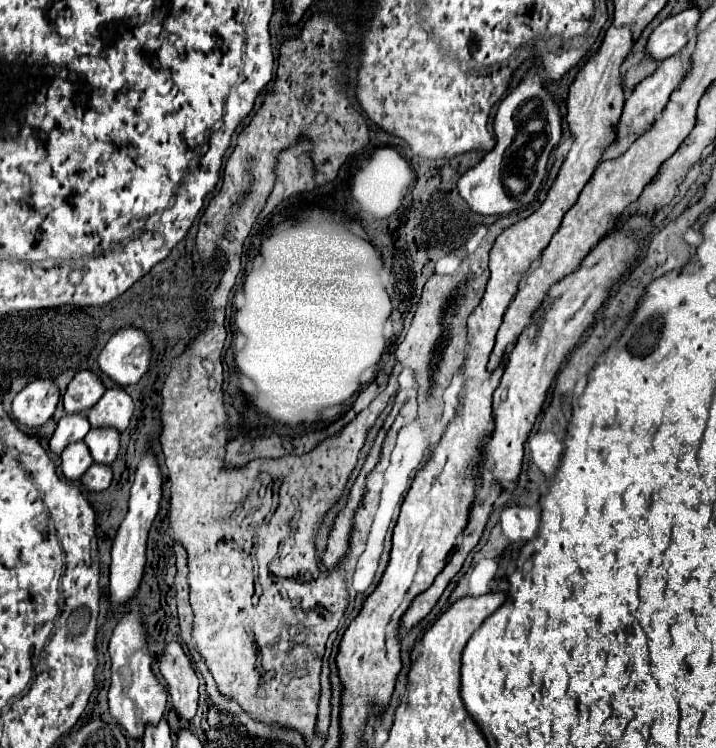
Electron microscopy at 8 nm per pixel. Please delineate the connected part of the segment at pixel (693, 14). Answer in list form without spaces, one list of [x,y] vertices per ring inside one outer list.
[[[689,7],[681,11],[679,15],[667,17],[659,27],[653,29],[653,33],[647,39],[645,53],[651,55],[655,61],[665,61],[667,57],[677,55],[687,45],[687,31],[693,29],[699,21],[699,9]]]

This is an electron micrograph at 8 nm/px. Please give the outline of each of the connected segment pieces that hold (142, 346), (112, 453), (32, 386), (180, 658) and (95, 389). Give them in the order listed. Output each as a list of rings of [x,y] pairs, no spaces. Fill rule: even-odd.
[[[125,327],[117,331],[99,355],[99,369],[113,379],[117,385],[137,383],[147,367],[151,357],[151,343],[147,335],[135,327]]]
[[[115,429],[89,431],[87,439],[83,439],[83,441],[91,449],[91,455],[93,455],[95,463],[111,465],[117,459],[117,453],[119,453],[119,433]]]
[[[33,381],[25,385],[13,399],[13,417],[25,427],[41,427],[59,403],[59,389],[53,381]]]
[[[173,641],[165,647],[159,669],[167,681],[167,691],[171,695],[173,709],[181,719],[191,721],[197,713],[199,679],[191,667],[189,657],[185,655],[179,643]]]
[[[79,371],[63,395],[65,413],[85,413],[103,397],[103,393],[103,383],[91,371]]]

